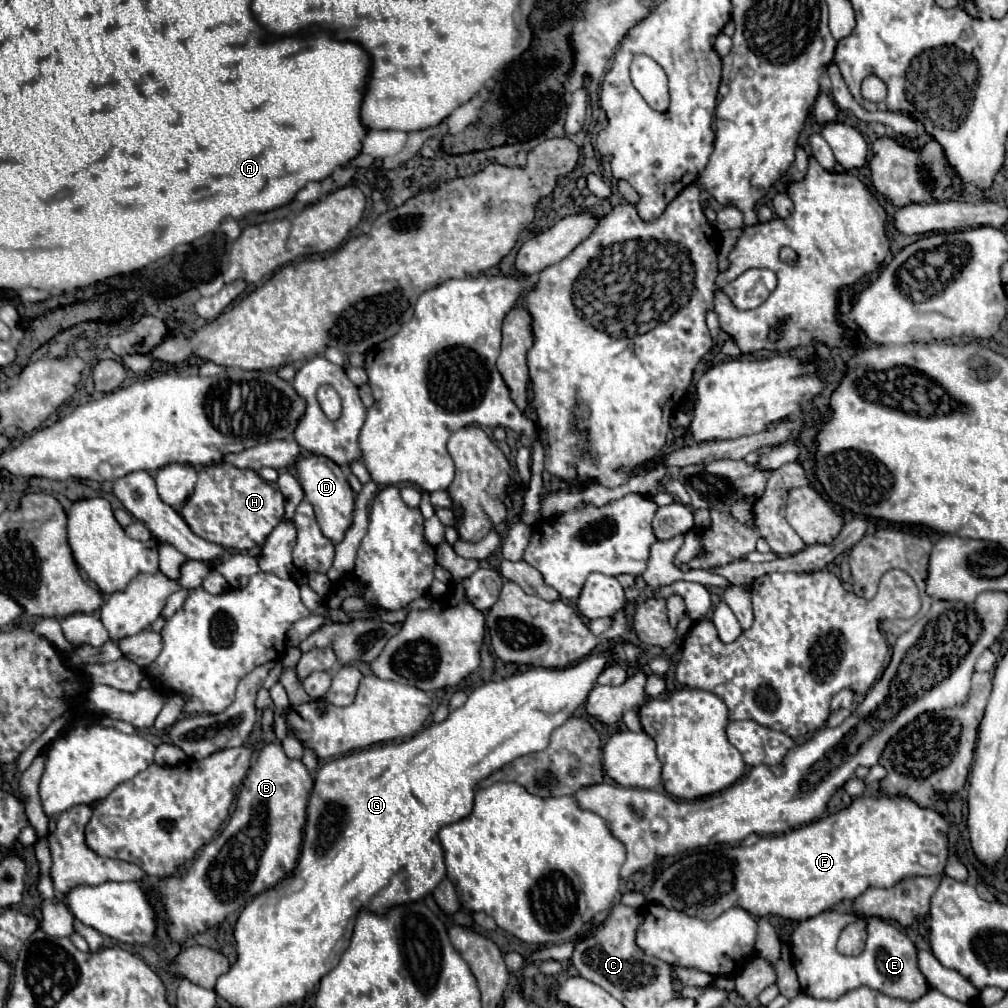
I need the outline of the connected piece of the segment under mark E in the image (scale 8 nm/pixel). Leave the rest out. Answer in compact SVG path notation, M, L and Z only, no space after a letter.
M821 912L805 922L799 922L797 930L791 936L791 962L799 976L801 988L805 994L819 1000L837 1000L849 990L869 986L885 996L899 998L905 1002L915 1002L929 992L929 984L917 964L915 944L899 932L891 922L871 918L867 924L867 946L861 956L843 956L835 950L835 942L845 922L857 920L853 914L839 912Z

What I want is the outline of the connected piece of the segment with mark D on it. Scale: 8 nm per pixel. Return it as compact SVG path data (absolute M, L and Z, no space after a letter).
M303 454L295 466L299 472L299 484L305 490L305 500L313 504L315 518L321 532L337 546L345 538L349 526L353 524L353 512L355 512L355 494L347 482L347 476L335 462L331 462L325 456Z

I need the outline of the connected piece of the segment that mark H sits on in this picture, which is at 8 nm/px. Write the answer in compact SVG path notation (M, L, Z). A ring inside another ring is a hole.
M219 462L209 464L199 472L195 492L183 508L187 526L201 538L217 542L225 548L251 550L261 546L271 530L283 520L283 504L283 494L269 486L255 470L239 470L229 462Z

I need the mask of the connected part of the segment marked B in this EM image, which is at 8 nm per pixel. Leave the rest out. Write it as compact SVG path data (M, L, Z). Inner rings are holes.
M281 742L263 746L255 766L243 780L235 812L221 836L211 840L197 854L187 874L181 878L171 876L157 884L169 916L167 932L173 940L185 942L189 936L223 922L231 912L241 910L253 896L275 886L295 868L303 842L305 808L311 790L313 778L301 760L287 758ZM295 814L299 816L299 840Z

